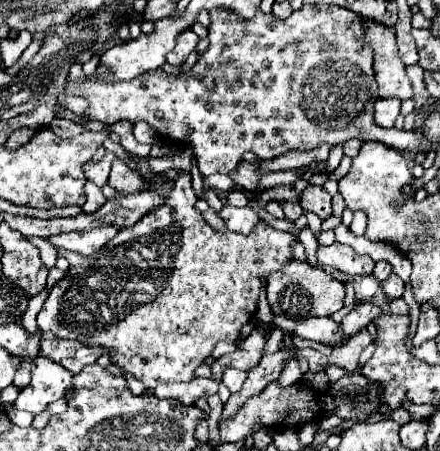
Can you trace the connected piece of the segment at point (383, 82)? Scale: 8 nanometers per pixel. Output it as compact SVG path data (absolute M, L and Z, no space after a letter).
M374 19L364 21L364 43L374 51L374 77L378 83L378 97L410 99L412 87L406 77L404 63L398 55L394 29Z

